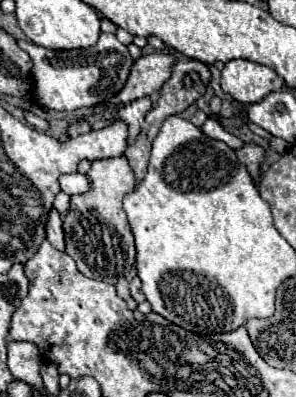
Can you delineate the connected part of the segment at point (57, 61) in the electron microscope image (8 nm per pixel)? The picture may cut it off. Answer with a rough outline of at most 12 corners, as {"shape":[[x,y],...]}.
{"shape":[[116,35],[90,49],[30,41],[34,101],[74,111],[110,101],[132,57]]}

